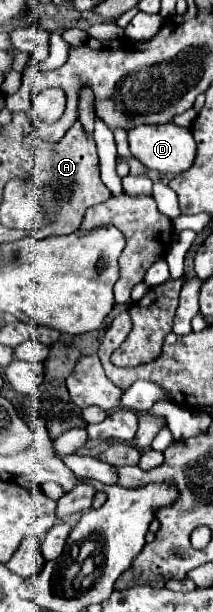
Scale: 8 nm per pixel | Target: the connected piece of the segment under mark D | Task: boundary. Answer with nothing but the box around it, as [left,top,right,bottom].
[127,122,195,176]

